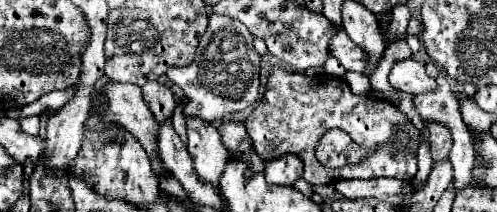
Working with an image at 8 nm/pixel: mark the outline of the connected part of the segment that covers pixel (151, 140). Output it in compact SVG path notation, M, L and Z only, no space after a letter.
M110 83L102 91L102 95L108 97L108 107L106 109L104 107L98 109L98 113L102 115L102 119L104 121L116 121L120 127L124 127L126 131L130 131L142 143L142 147L146 149L146 153L150 157L150 163L152 163L152 169L154 169L156 177L160 177L162 173L170 175L170 171L164 167L164 163L158 157L158 127L160 125L156 121L156 117L152 115L152 111L148 109L148 105L146 105L146 101L142 97L140 87L138 85L130 85L130 83Z

